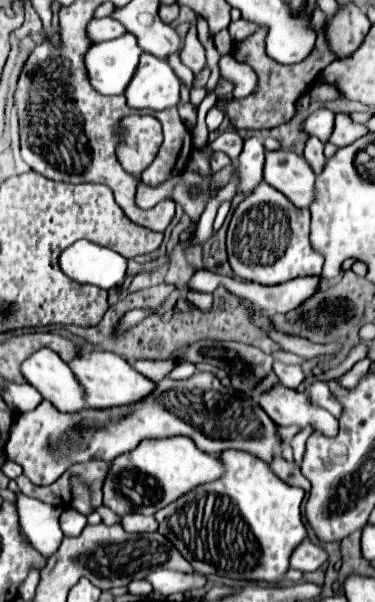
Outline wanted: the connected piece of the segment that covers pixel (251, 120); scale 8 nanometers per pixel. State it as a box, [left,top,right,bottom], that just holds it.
[216,29,336,129]

